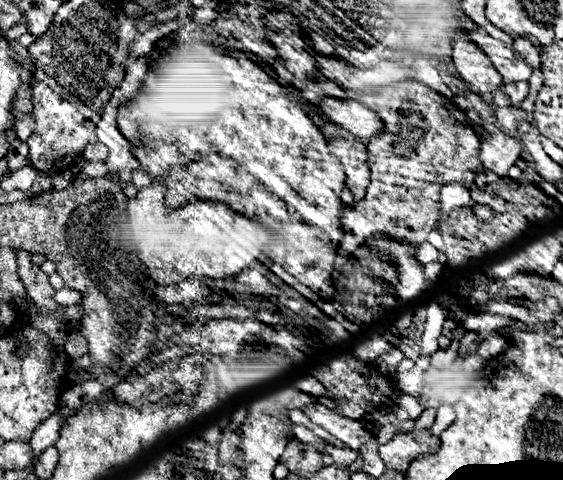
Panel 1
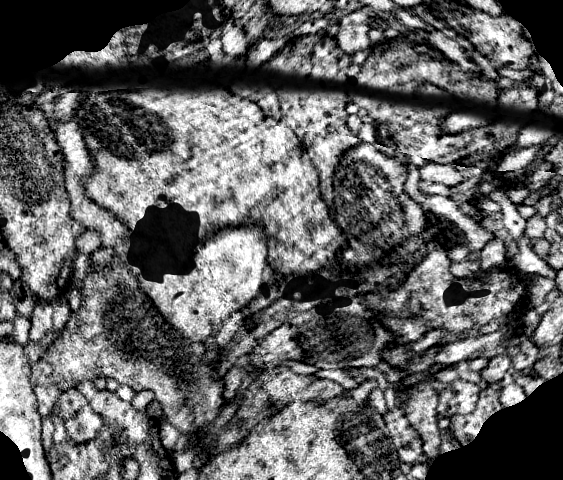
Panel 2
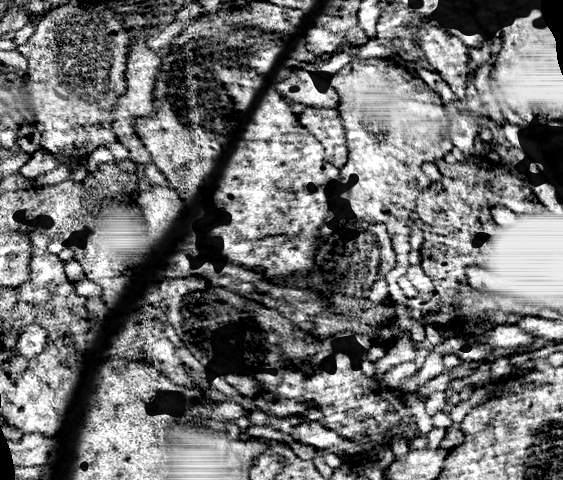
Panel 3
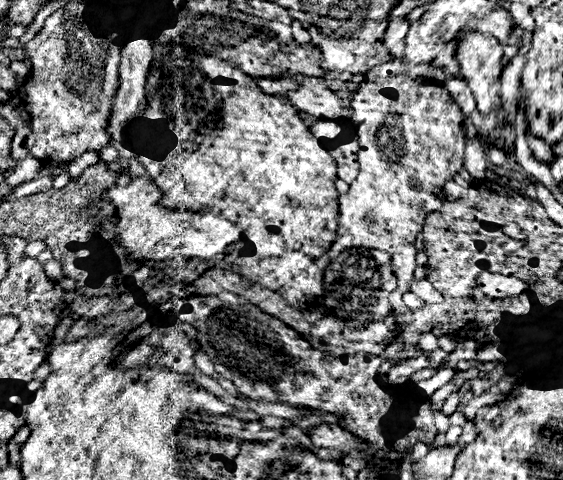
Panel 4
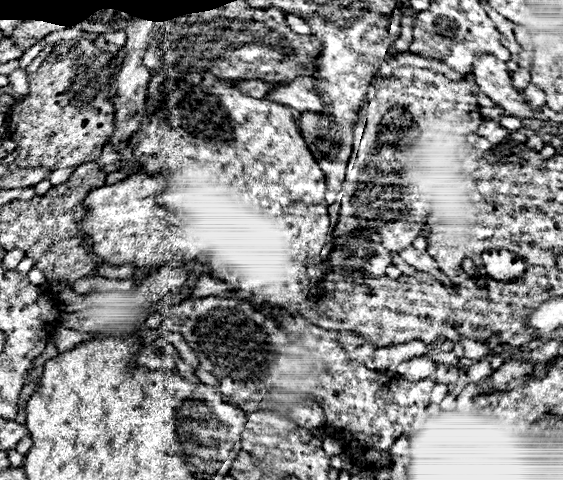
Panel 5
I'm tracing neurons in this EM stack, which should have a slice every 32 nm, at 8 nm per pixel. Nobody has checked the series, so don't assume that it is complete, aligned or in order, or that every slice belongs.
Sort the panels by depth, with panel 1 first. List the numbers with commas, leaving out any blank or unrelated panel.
1, 2, 3, 4, 5

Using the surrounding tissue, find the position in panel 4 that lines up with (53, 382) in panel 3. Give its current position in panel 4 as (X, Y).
(16, 363)

